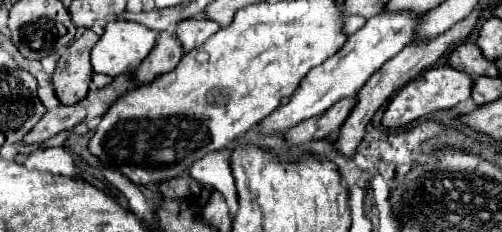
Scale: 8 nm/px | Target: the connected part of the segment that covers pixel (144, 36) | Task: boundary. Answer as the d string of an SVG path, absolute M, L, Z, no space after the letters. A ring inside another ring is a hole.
M124 19L110 21L104 27L104 33L102 33L100 41L92 49L92 69L94 69L94 73L104 73L104 75L116 77L116 75L122 75L122 73L136 71L136 67L152 51L156 37L158 37L158 31L152 31L146 25L140 25L140 23L134 23L134 21L124 21Z

